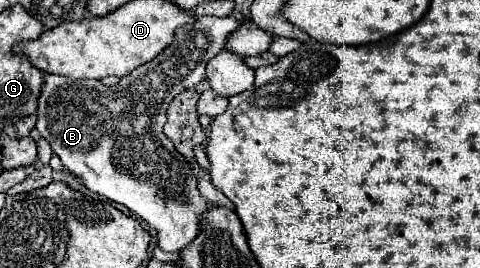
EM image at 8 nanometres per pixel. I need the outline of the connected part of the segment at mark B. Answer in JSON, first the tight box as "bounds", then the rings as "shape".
{"bounds":[36,17,240,251],"shape":[[[198,17],[196,23],[178,29],[172,45],[168,45],[158,57],[140,65],[112,87],[92,79],[74,81],[58,75],[44,77],[36,123],[40,135],[52,145],[52,151],[62,159],[64,167],[78,175],[90,191],[128,207],[150,227],[154,227],[158,231],[158,245],[162,251],[182,251],[186,245],[190,245],[200,233],[202,217],[208,211],[208,203],[196,187],[198,177],[194,175],[190,163],[174,149],[172,141],[162,131],[166,123],[166,109],[178,93],[204,79],[206,63],[218,51],[222,51],[222,41],[238,25],[240,23],[234,17]]]}

